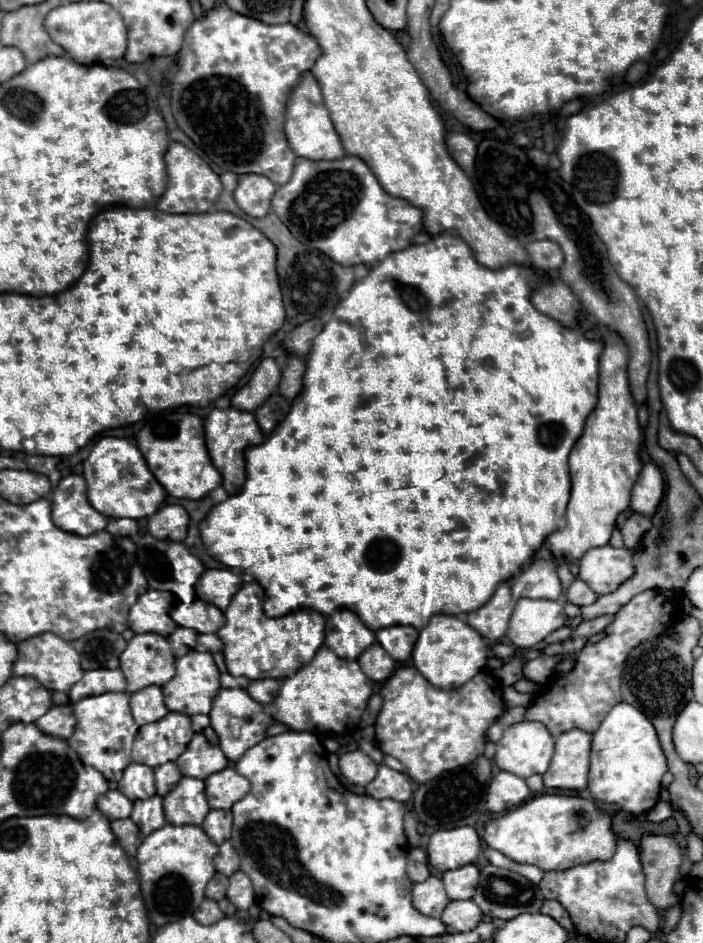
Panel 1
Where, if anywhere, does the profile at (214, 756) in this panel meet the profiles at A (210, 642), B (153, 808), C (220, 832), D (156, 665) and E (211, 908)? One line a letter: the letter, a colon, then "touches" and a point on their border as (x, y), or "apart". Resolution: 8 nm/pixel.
A: apart
B: apart
C: apart
D: apart
E: apart

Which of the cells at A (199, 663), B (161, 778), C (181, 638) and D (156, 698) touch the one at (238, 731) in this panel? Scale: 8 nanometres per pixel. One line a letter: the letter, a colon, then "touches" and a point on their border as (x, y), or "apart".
A: touches (212, 700)
B: apart
C: apart
D: apart

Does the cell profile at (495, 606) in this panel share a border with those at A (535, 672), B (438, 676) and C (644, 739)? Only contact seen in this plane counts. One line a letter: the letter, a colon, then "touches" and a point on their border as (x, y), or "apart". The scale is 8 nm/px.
A: apart
B: touches (477, 631)
C: apart

